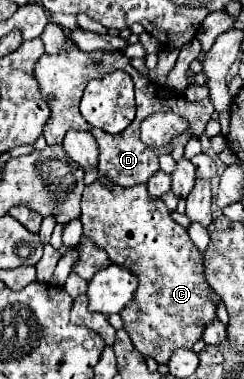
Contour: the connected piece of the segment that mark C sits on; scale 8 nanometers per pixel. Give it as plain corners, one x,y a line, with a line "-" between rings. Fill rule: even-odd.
101,177
83,191
81,223
83,223
83,235
87,235
101,249
105,249
113,263
133,269
133,273
139,277
135,299
127,305
127,311
123,311
121,315
125,321
125,331
131,337
135,349
143,357
153,357
157,363
167,363
175,349
181,347
191,349
203,337
205,327
217,319
219,295
205,281
201,251
187,235
187,229
183,229
179,223
171,219
171,213
165,207
165,203
161,199
147,195
145,185
133,185
133,187
121,187
115,183
109,185
107,177

